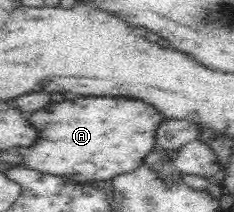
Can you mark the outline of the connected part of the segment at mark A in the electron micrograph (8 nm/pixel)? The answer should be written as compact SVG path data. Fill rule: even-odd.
M80 96L32 112L28 122L40 134L38 144L32 144L30 148L19 147L18 153L23 166L44 174L66 176L70 180L73 176L73 181L81 183L108 180L132 172L144 162L147 154L156 148L154 132L162 119L160 112L154 112L154 108L142 100Z

